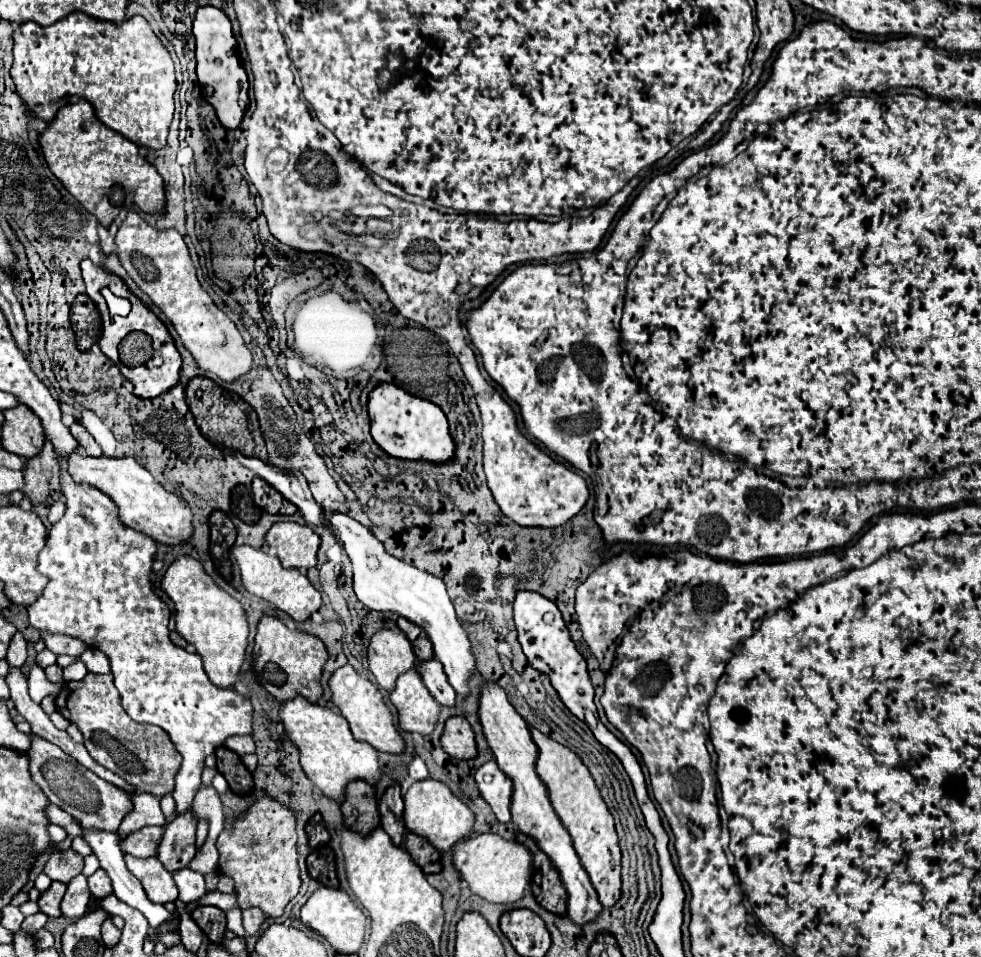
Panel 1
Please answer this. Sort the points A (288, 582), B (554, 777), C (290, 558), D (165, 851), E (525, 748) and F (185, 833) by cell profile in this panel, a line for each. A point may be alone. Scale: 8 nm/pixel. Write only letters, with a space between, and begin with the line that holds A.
A
B
C
D F
E

